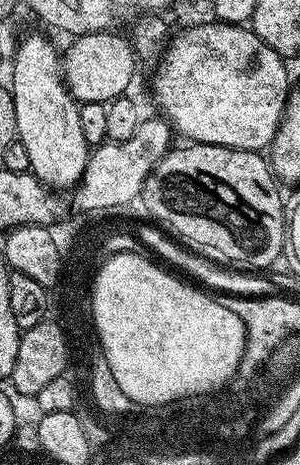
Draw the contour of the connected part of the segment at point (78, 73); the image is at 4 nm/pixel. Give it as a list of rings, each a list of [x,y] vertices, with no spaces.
[[[120,32],[102,34],[82,34],[71,39],[72,42],[62,54],[64,85],[72,93],[77,103],[113,102],[114,99],[127,95],[128,85],[136,74],[138,55],[133,43],[128,42]]]

